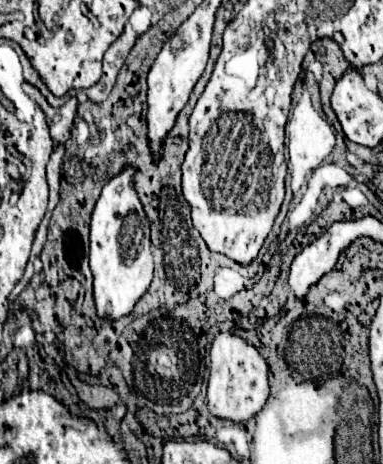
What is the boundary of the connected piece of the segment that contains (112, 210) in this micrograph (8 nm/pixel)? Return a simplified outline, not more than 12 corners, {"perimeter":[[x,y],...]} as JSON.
{"perimeter":[[133,169],[91,215],[95,311],[131,315],[153,281],[153,249]]}

